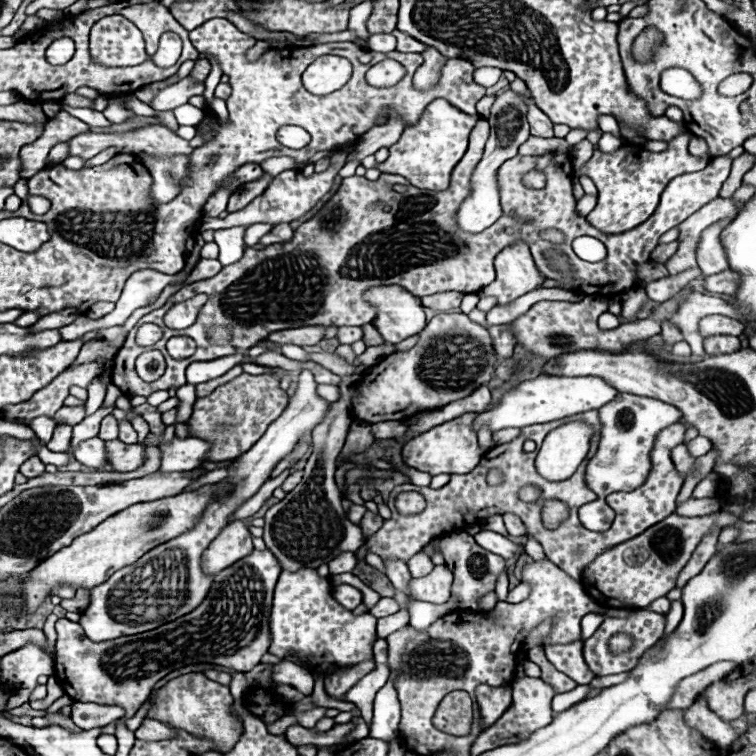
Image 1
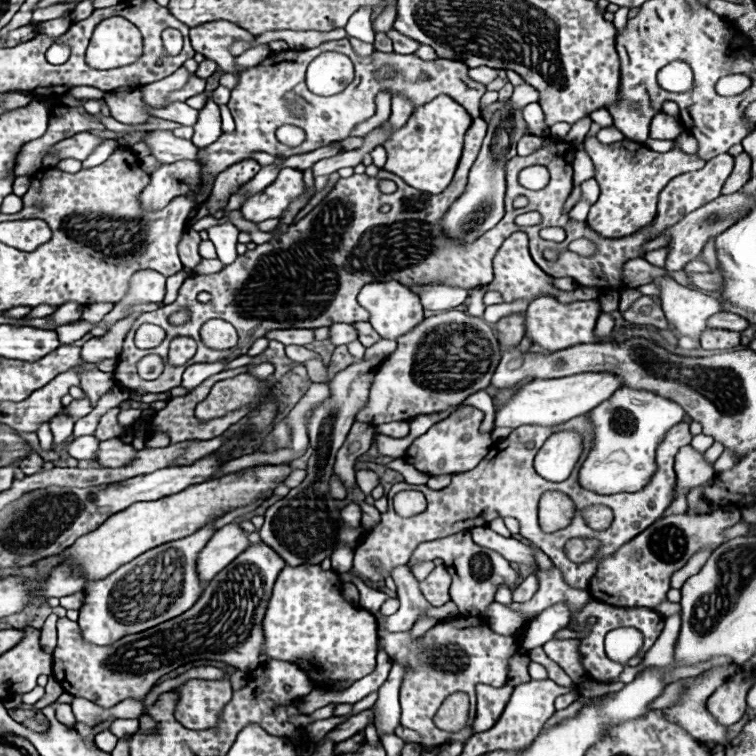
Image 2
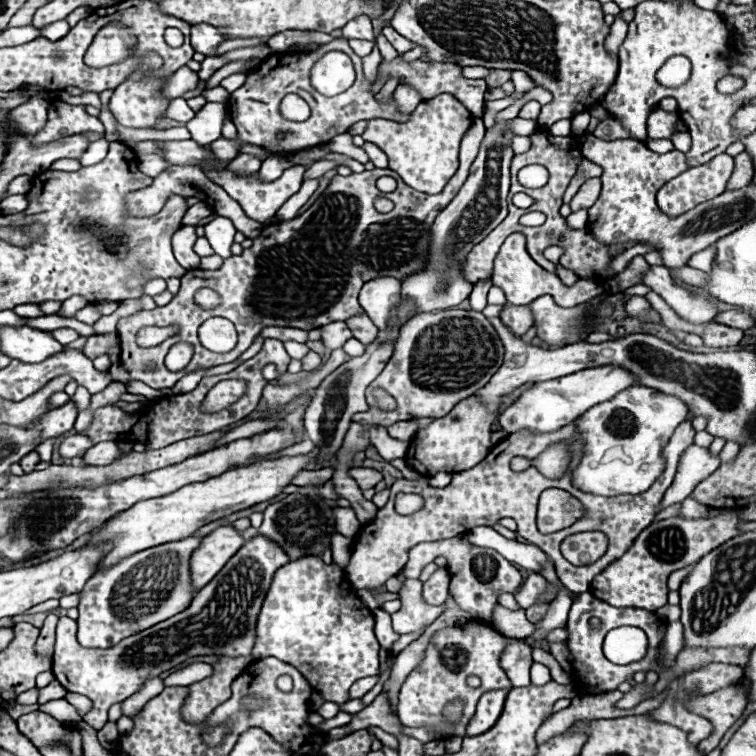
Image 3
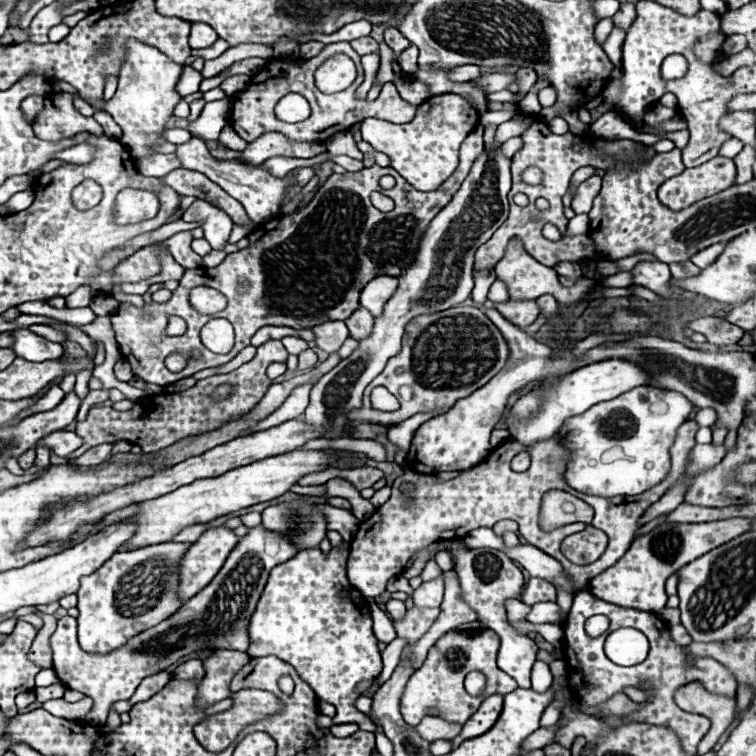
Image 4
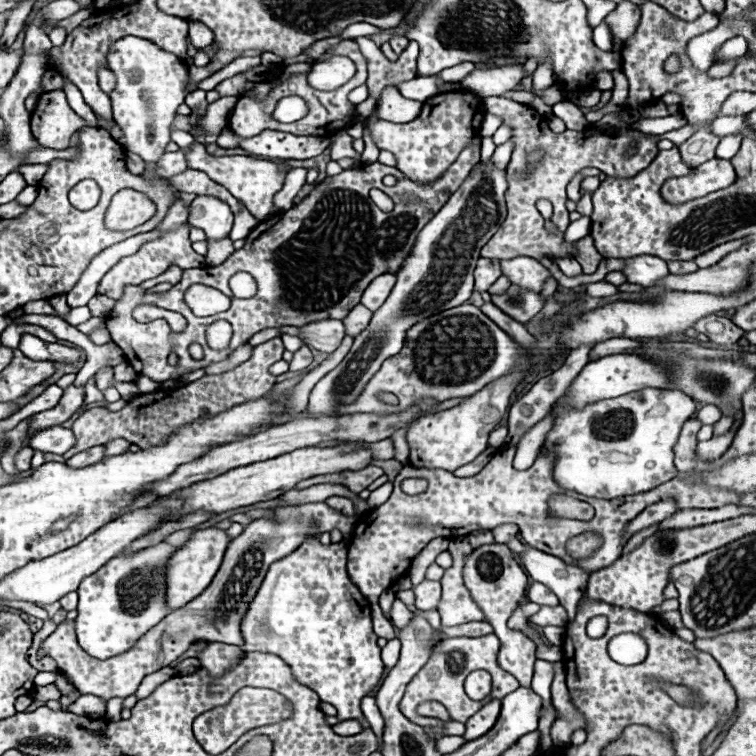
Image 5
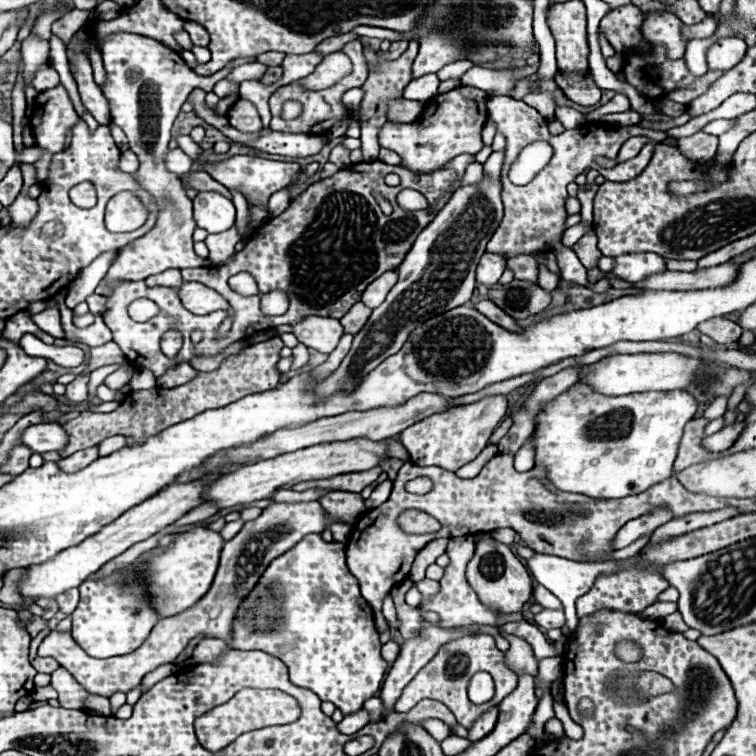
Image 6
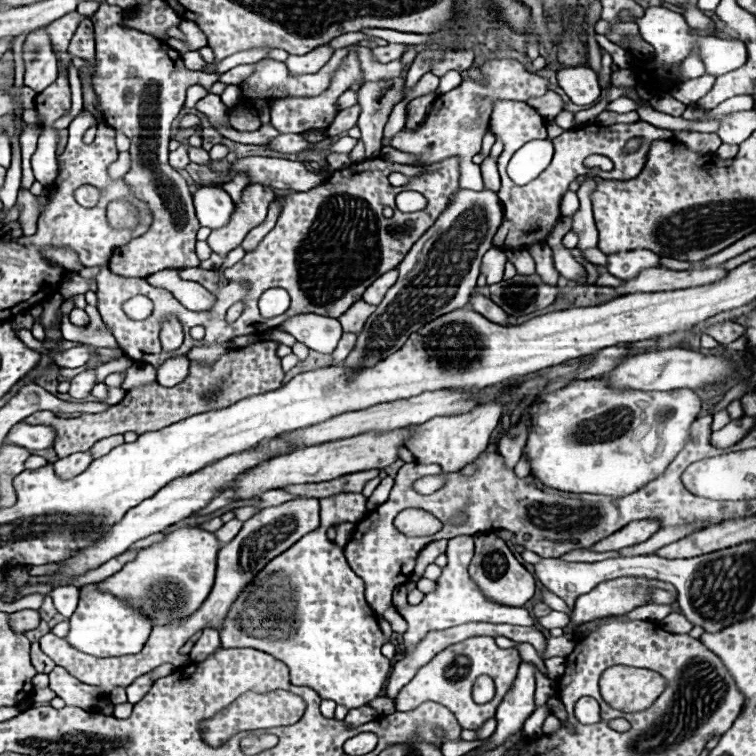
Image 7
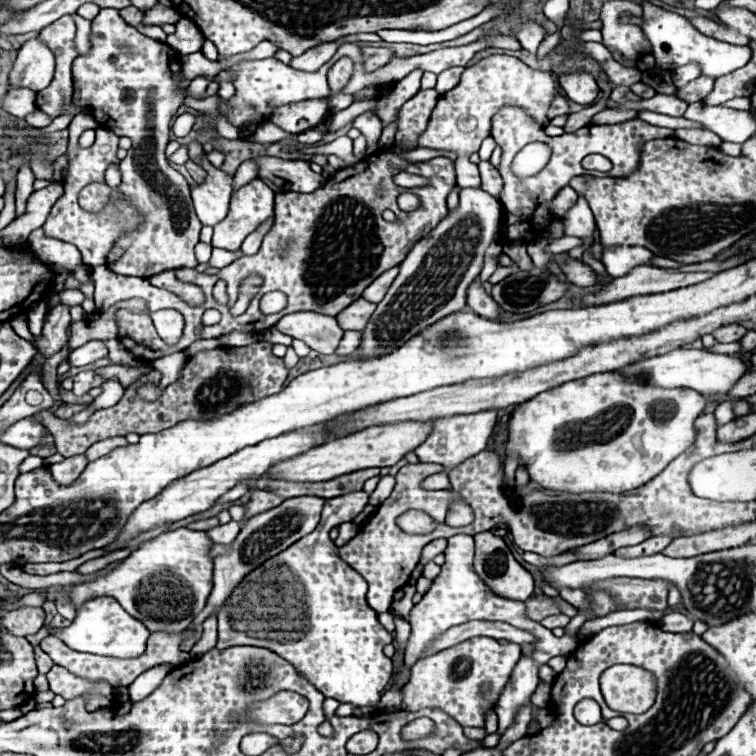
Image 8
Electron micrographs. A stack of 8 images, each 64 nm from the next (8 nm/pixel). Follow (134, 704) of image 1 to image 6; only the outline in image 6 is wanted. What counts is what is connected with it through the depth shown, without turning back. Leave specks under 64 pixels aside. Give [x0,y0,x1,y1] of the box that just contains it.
[38,502,332,698]

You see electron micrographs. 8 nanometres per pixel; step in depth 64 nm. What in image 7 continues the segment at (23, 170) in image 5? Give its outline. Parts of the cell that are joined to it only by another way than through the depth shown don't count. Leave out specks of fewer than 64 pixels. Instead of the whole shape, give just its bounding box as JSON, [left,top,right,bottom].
[18,190,40,234]

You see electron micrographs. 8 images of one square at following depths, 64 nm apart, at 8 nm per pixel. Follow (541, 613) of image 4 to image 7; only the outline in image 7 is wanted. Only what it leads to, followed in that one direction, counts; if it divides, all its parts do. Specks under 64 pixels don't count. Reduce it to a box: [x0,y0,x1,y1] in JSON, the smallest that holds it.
[538,610,568,630]

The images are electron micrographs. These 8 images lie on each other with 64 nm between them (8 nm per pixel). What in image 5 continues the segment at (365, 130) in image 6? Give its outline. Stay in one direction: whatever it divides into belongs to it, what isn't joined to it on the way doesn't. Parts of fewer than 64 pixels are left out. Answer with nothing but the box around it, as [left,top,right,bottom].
[356,38,418,164]

